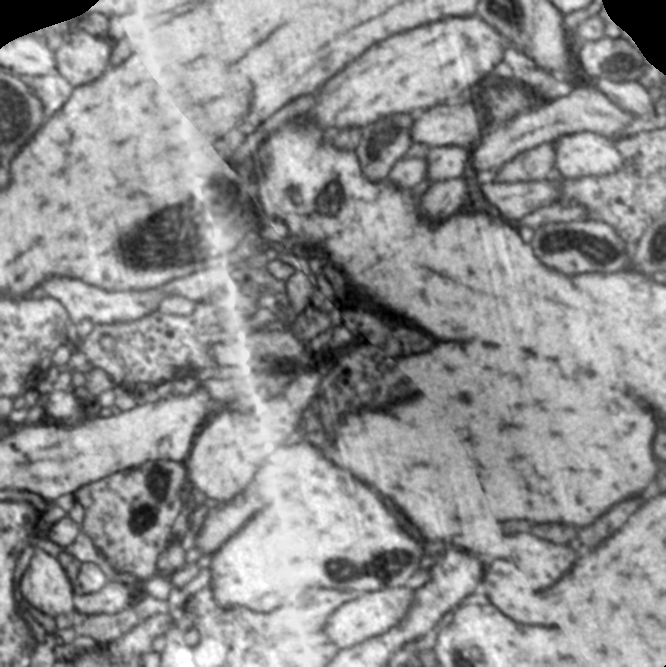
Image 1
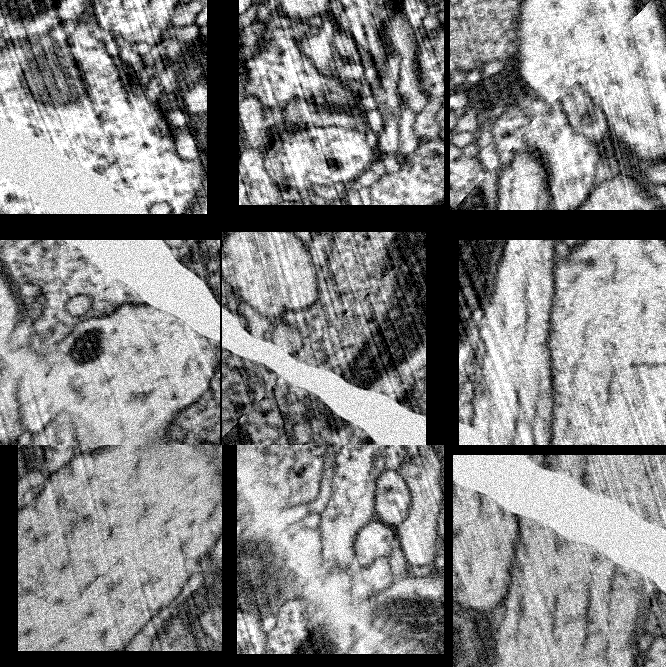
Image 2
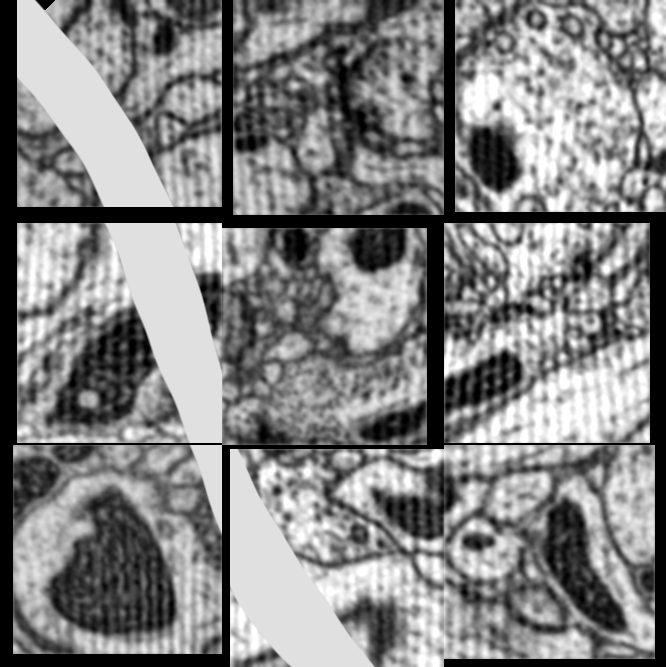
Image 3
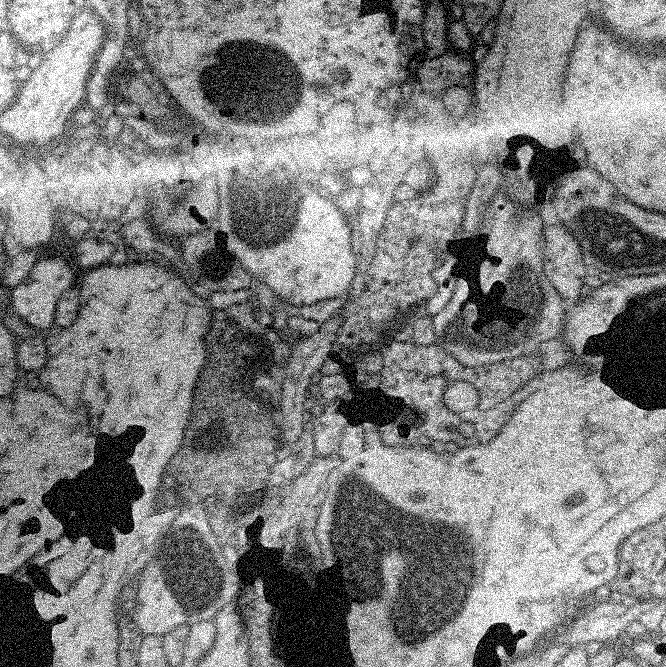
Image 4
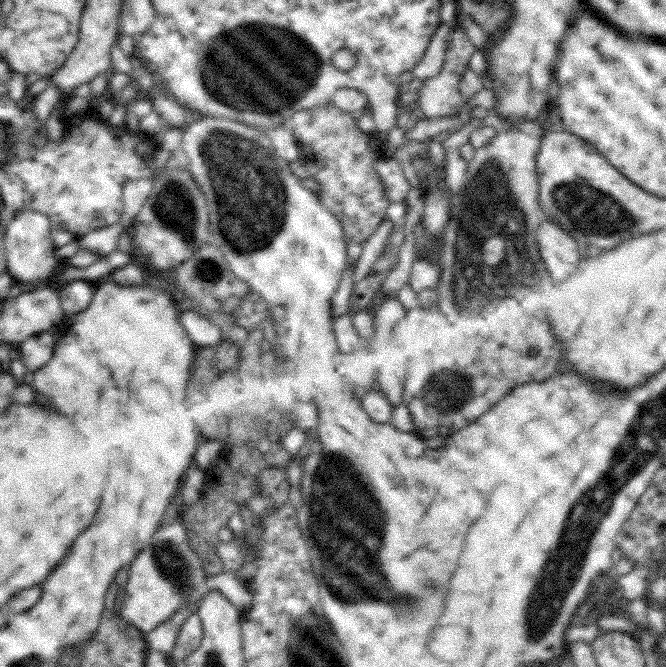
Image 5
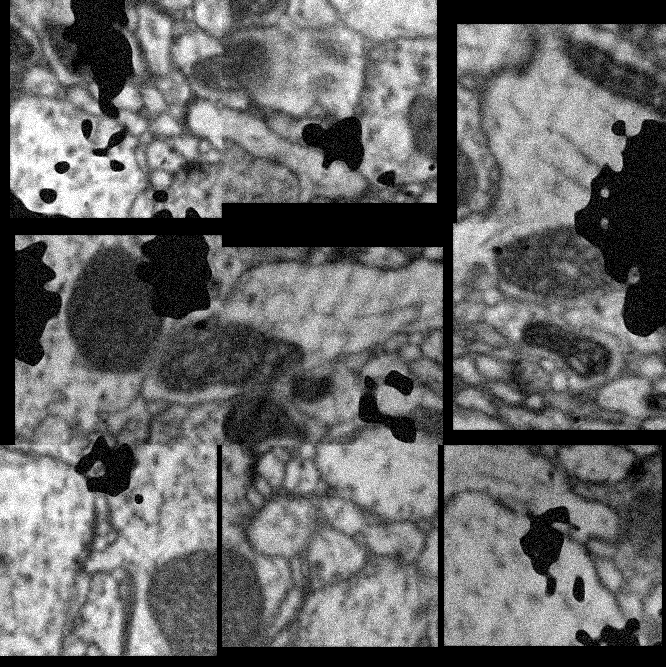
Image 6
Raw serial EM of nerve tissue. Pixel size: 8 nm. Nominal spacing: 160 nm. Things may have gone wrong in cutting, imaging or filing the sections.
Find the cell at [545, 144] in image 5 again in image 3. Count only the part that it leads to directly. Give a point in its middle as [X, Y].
[583, 566]

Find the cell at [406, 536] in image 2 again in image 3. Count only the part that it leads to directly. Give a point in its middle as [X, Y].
[402, 503]

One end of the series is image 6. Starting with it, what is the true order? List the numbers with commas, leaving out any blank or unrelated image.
6, 5, 4, 3, 2, 1

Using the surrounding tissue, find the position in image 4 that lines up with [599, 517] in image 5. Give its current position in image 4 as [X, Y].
[608, 534]

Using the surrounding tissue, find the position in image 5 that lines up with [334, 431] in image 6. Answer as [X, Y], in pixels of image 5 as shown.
[172, 311]

